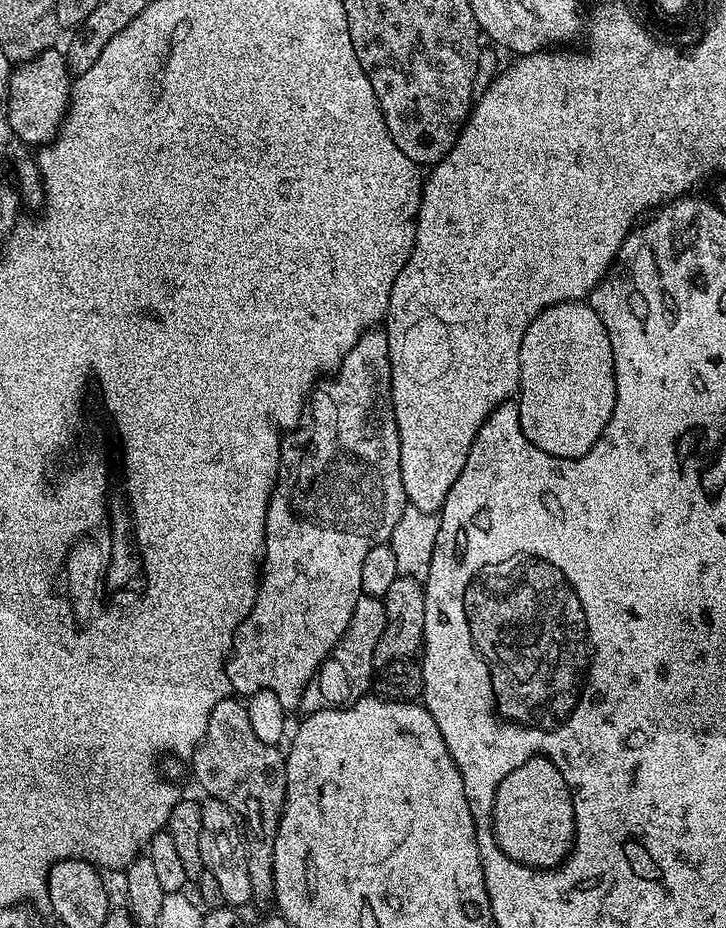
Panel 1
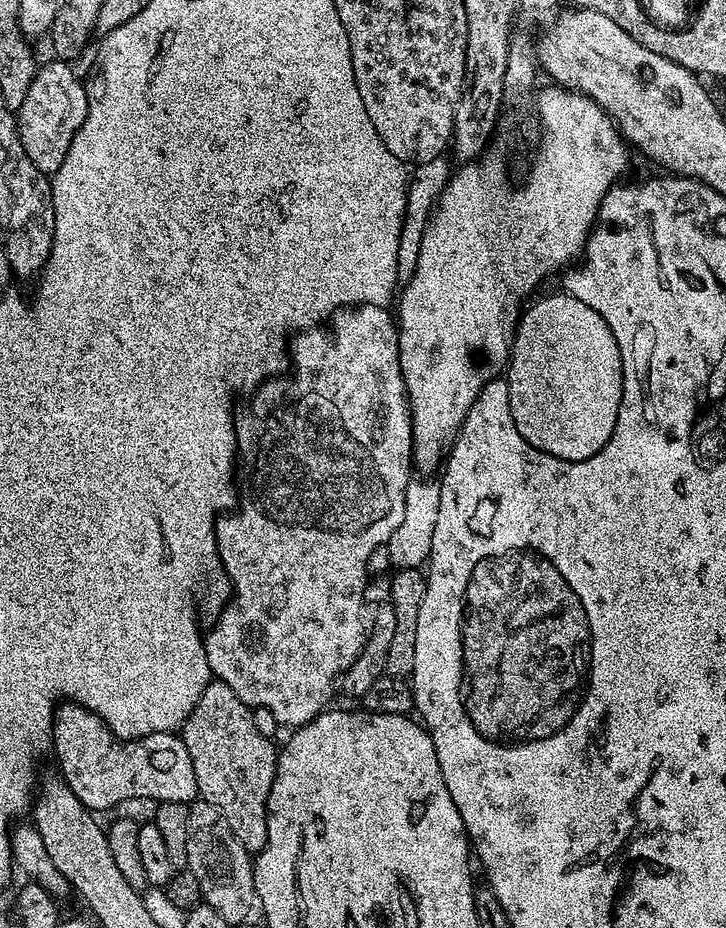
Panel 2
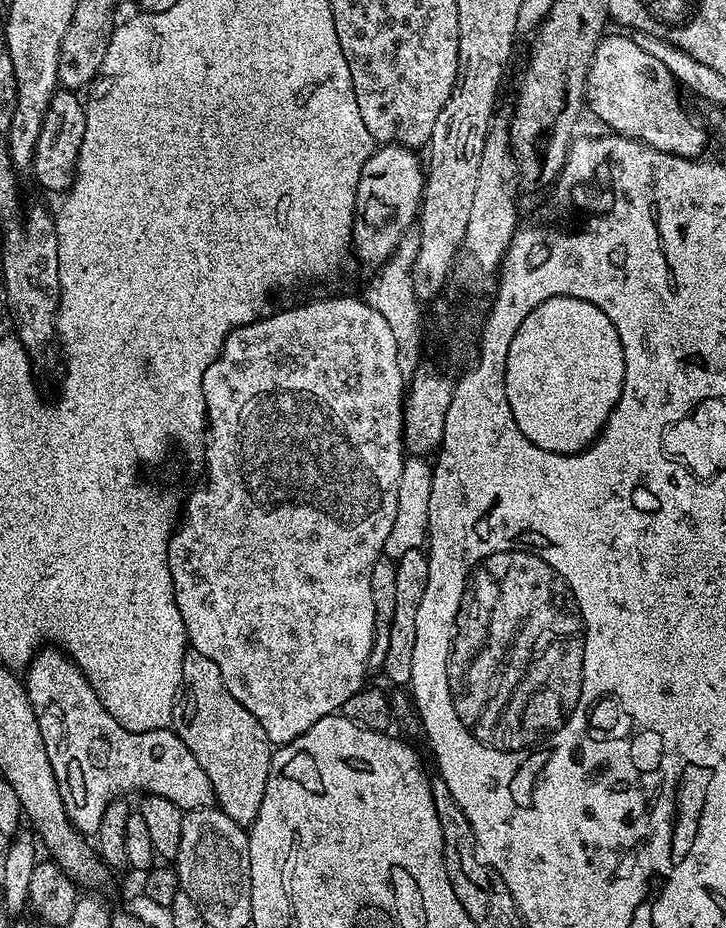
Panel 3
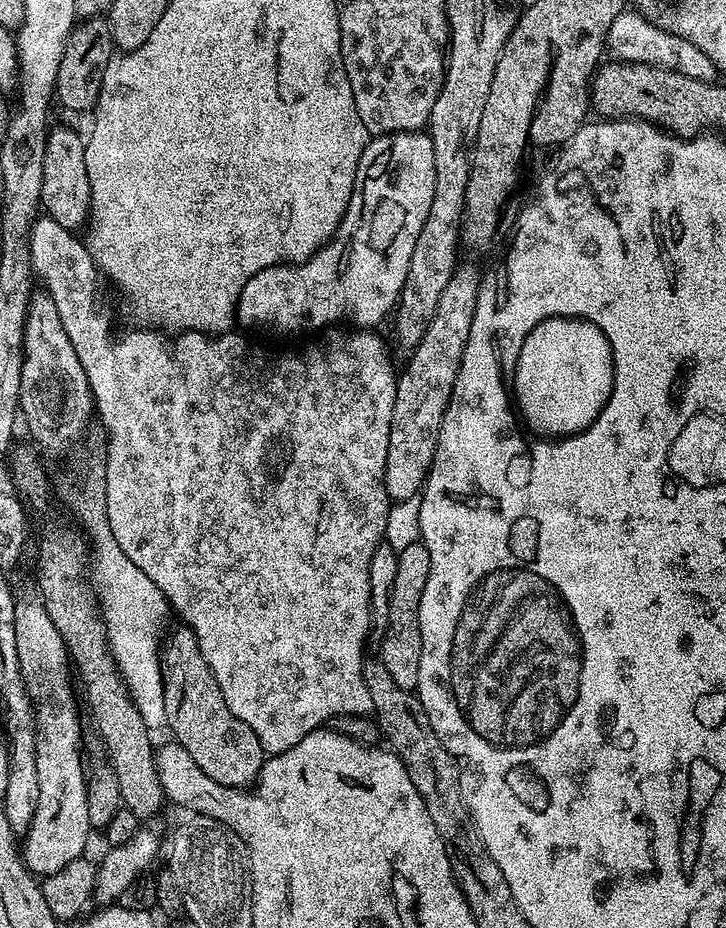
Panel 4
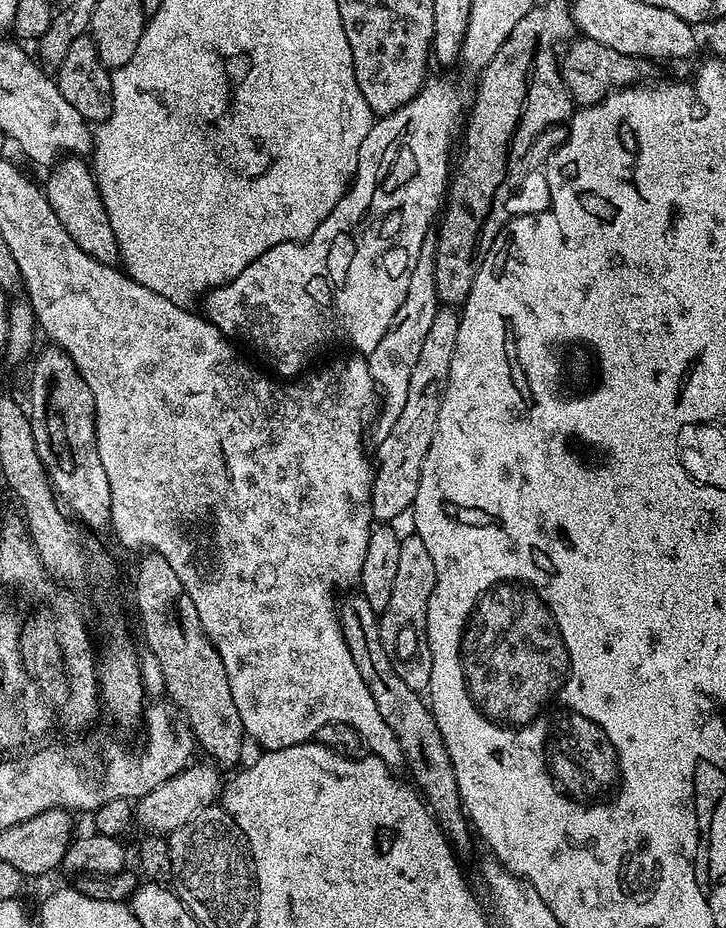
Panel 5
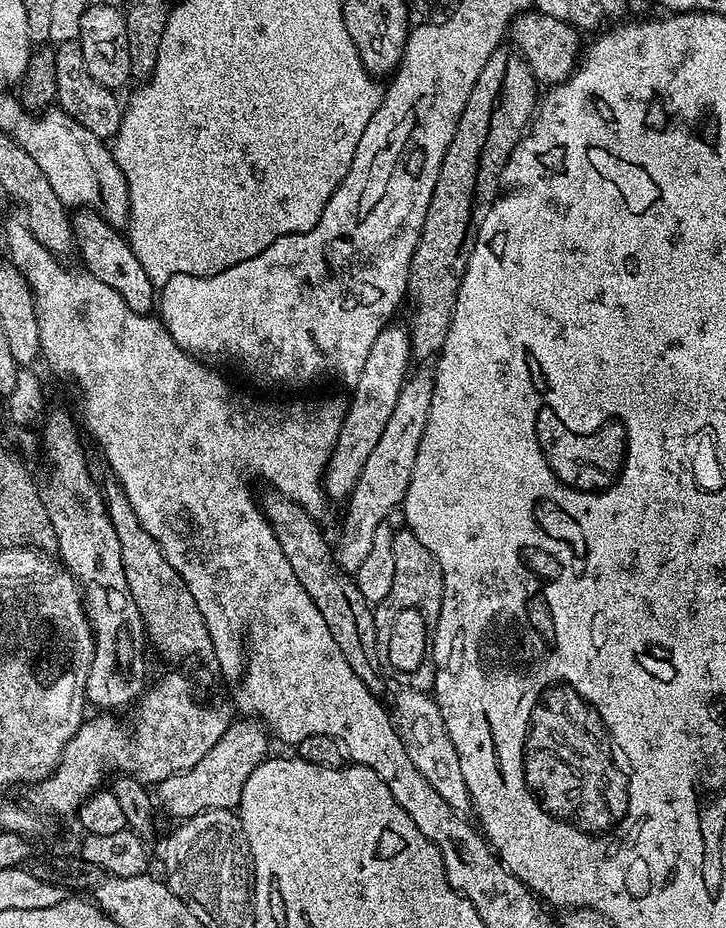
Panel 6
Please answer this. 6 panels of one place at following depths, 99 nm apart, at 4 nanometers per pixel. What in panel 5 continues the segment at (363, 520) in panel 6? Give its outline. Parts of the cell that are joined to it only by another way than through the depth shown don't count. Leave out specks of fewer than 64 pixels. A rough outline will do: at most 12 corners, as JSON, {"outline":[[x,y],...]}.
{"outline":[[436,313],[406,402],[378,441],[372,514],[411,508],[458,342],[460,317]]}

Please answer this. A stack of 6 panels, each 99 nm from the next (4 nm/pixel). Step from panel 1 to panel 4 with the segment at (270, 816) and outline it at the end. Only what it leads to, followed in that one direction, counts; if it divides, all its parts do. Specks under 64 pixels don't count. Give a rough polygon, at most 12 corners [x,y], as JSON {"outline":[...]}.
{"outline":[[180,626],[163,641],[166,728],[214,782],[247,789],[266,753]]}

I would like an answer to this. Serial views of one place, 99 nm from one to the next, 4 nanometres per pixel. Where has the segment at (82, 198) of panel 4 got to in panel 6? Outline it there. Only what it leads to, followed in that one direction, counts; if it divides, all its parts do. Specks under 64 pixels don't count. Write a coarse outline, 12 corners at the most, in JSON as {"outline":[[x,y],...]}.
{"outline":[[91,210],[74,248],[98,282],[151,313],[158,292],[127,239]]}

